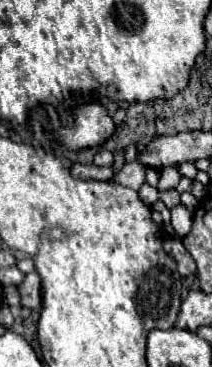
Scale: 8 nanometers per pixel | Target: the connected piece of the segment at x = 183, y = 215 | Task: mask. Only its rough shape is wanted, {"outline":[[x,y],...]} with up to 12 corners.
{"outline":[[183,204],[171,208],[171,226],[185,238],[193,224],[193,212]]}

